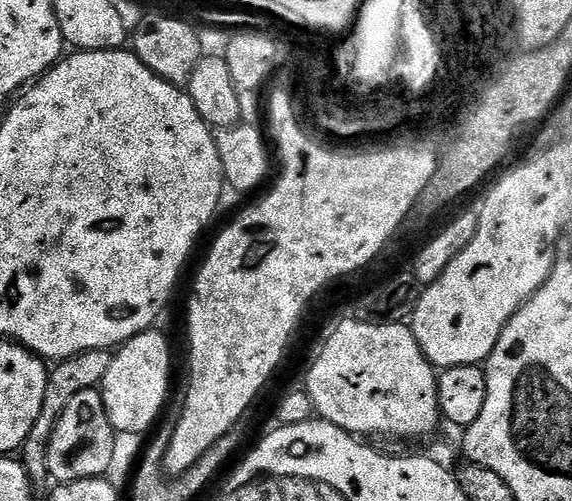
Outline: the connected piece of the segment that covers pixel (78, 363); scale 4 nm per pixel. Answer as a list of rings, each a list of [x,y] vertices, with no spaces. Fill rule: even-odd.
[[[109,349],[84,351],[75,357],[67,357],[52,364],[47,381],[47,393],[43,393],[43,409],[39,413],[35,425],[31,425],[31,433],[19,452],[21,464],[27,469],[27,473],[34,484],[41,485],[44,479],[50,478],[49,442],[63,409],[67,409],[67,405],[71,405],[71,397],[75,397],[78,393],[100,388],[107,369],[111,369],[113,356],[114,352]]]

